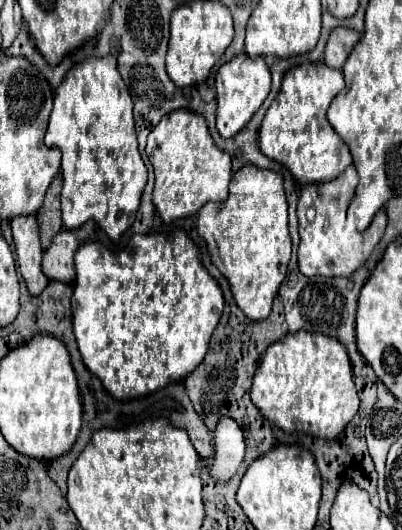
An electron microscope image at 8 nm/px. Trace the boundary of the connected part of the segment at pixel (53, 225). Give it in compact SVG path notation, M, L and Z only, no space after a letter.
M56 175L50 183L44 205L36 213L38 225L40 225L40 243L42 249L48 249L52 243L52 237L62 229L62 217L60 217L60 189L62 189L62 177Z

